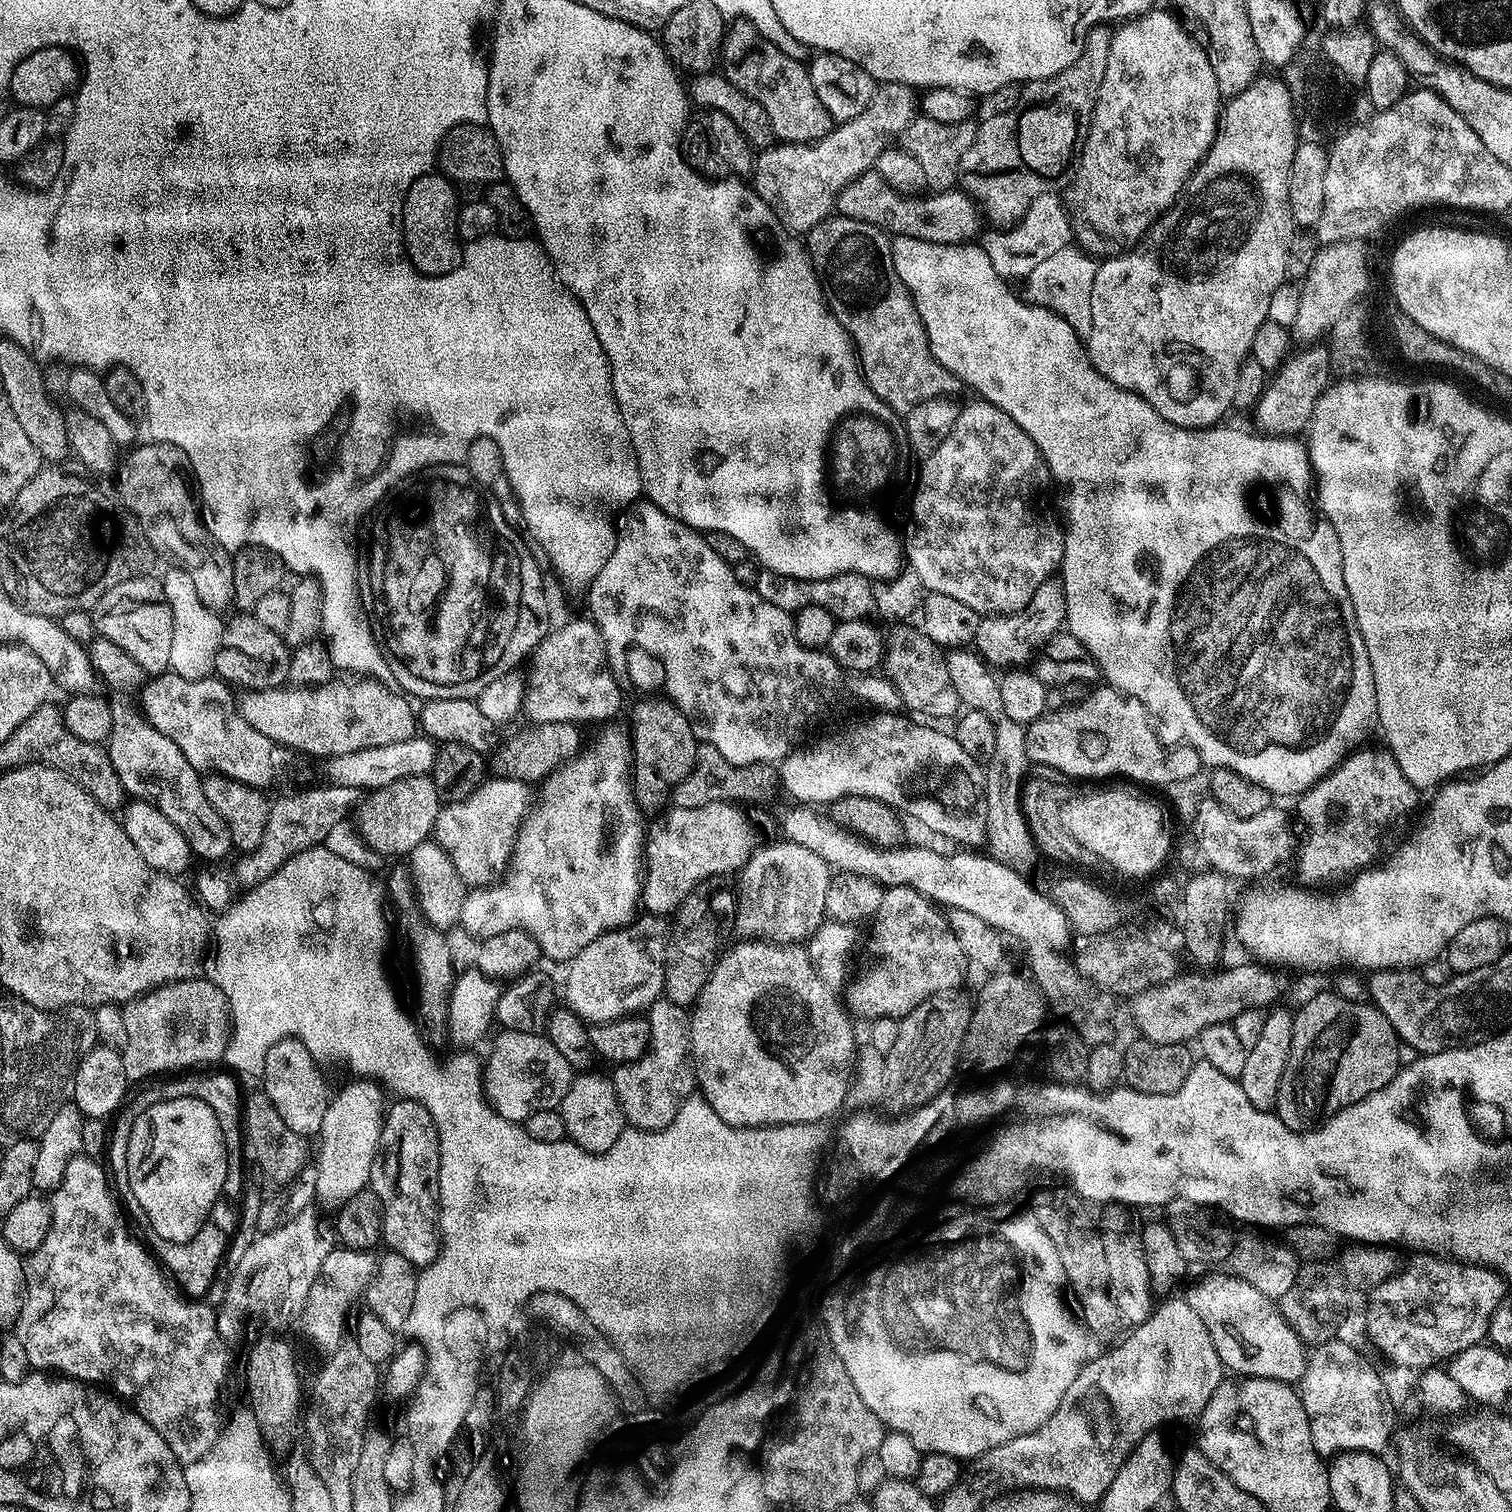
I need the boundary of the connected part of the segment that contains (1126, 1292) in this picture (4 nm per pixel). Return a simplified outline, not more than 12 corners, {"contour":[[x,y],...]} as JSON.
{"contour":[[1105,1204],[1100,1237],[1110,1298],[1125,1325],[1154,1311],[1141,1225]]}

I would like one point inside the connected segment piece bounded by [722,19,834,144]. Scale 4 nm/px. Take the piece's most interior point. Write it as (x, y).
(781, 85)

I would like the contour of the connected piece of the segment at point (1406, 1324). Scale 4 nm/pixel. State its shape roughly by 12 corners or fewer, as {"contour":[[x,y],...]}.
{"contour":[[1416,1254],[1368,1304],[1368,1336],[1405,1365],[1487,1337],[1506,1281]]}

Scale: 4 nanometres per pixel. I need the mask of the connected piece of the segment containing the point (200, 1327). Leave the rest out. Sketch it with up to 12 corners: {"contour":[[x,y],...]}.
{"contour":[[83,1154],[51,1193],[14,1332],[109,1380],[187,1466],[228,1348]]}

